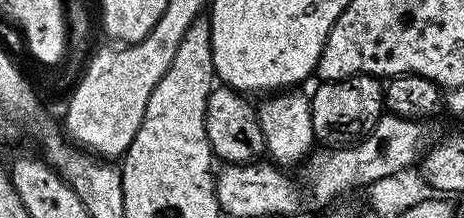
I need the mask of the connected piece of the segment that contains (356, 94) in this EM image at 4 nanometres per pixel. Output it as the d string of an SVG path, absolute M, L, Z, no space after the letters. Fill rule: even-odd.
M352 74L336 82L319 82L316 87L310 95L313 132L328 147L338 148L367 137L385 113L384 83L376 75Z

